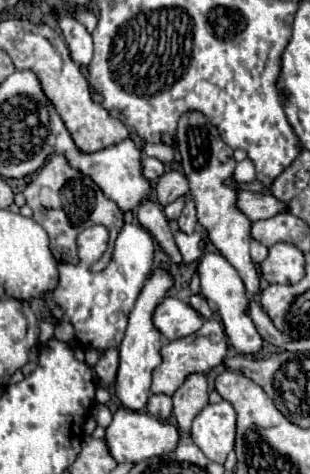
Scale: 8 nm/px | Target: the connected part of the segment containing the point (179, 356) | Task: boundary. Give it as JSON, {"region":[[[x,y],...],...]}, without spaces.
{"region":[[[216,318],[206,320],[204,326],[196,334],[190,334],[190,336],[166,342],[162,346],[162,350],[160,350],[162,364],[152,374],[152,392],[154,394],[168,394],[168,396],[172,396],[188,374],[192,374],[192,372],[204,372],[204,374],[210,372],[212,368],[216,368],[218,364],[224,362],[226,352],[228,352],[228,344],[226,344],[226,334],[224,334],[222,324]]]}

